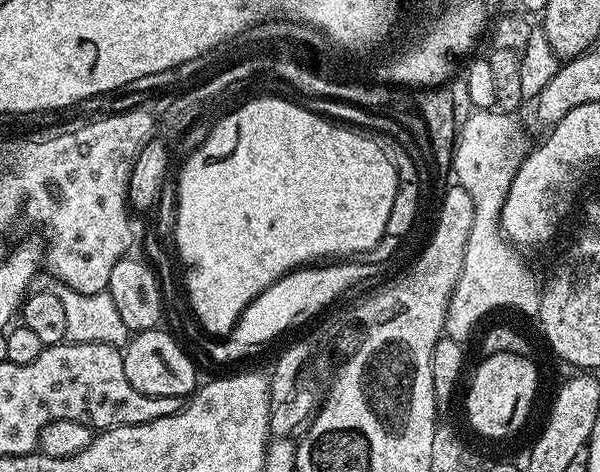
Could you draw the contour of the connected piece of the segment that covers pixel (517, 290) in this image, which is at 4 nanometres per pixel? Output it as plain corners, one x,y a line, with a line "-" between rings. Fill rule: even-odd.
474,110
461,131
457,133
457,142
453,150
452,174
457,175
456,183
467,194
471,194
471,202
475,206
475,218
471,222
471,234
467,238
467,250
463,254
463,270
457,279
455,290
449,299
449,309
445,319
444,335
460,342
467,341
473,332
473,327
484,318
488,312
496,308
526,308
533,314
541,311
541,293
539,284
533,281
529,268
520,251
505,239
501,230
501,211
505,205
507,194
511,190
511,182
519,170
521,161
527,155
525,136
517,125
516,115
498,110

